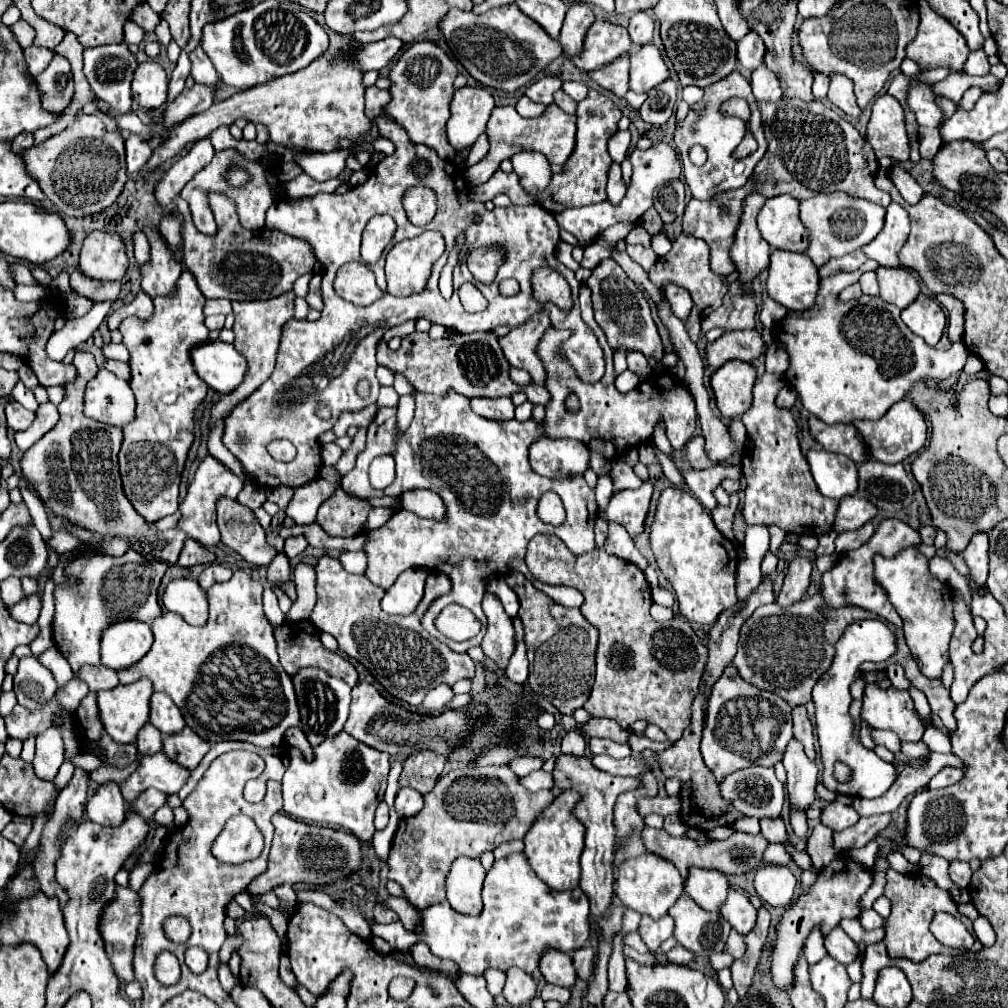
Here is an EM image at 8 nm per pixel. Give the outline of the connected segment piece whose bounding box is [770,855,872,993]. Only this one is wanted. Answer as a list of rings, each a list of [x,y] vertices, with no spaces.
[[[838,855],[830,865],[826,865],[820,873],[816,883],[810,885],[798,899],[782,913],[780,921],[776,923],[776,941],[772,947],[772,961],[770,961],[770,977],[774,987],[788,993],[794,987],[794,965],[804,949],[808,933],[820,925],[822,929],[834,929],[842,919],[858,919],[860,917],[860,899],[872,885],[872,873],[856,863],[852,857]]]

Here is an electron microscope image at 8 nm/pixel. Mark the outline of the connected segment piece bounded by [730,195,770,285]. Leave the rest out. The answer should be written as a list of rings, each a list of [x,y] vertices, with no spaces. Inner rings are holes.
[[[750,195],[744,201],[744,215],[736,233],[736,241],[730,249],[730,257],[736,263],[736,271],[740,273],[740,281],[746,285],[752,283],[752,279],[764,271],[770,263],[770,245],[760,235],[760,229],[756,227],[756,215],[764,205],[762,195]]]

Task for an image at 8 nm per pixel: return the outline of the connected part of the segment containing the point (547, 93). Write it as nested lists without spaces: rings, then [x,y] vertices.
[[[542,77],[540,81],[532,83],[532,85],[526,89],[526,97],[530,97],[530,99],[536,101],[536,103],[550,105],[554,91],[558,91],[560,87],[562,87],[562,81],[560,81],[560,79],[556,79],[556,77]]]

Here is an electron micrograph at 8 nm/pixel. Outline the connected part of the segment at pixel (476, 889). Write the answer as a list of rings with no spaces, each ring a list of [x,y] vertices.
[[[458,857],[450,873],[446,877],[446,893],[448,903],[466,915],[478,915],[482,911],[482,881],[484,881],[484,867],[478,859],[472,857]]]

